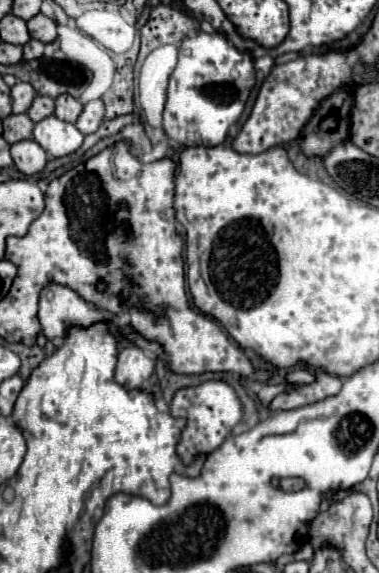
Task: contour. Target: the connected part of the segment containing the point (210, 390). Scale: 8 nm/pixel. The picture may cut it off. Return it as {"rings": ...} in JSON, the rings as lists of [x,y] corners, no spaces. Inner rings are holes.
{"rings":[[[205,381],[197,387],[179,389],[171,399],[169,413],[173,417],[187,419],[187,429],[177,447],[179,457],[185,463],[191,463],[199,453],[211,453],[217,449],[227,439],[227,435],[231,435],[231,429],[243,421],[241,399],[227,381]]]}

